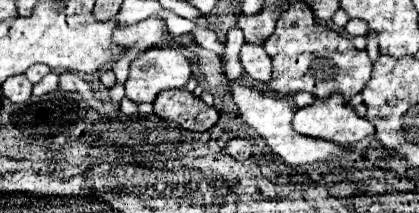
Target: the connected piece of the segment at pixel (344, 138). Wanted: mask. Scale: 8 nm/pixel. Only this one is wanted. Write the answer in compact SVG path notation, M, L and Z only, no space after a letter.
M334 94L326 100L314 100L314 104L298 108L294 114L294 120L292 120L292 128L298 134L310 136L310 138L320 138L320 140L330 140L344 148L350 148L356 142L364 140L366 136L374 134L374 126L366 118L360 118L354 112L354 108L350 104L346 104L346 100L340 94Z

